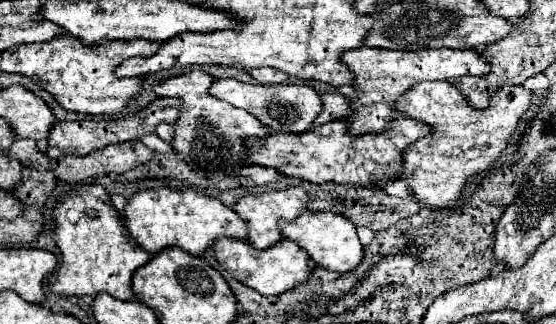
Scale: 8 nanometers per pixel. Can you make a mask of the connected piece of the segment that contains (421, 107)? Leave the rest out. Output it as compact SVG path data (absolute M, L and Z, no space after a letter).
M449 81L417 83L405 91L395 109L415 121L431 127L431 133L417 139L403 151L403 181L417 203L431 207L451 207L461 195L461 187L469 175L477 175L493 167L511 141L519 117L535 101L535 95L519 85L507 85L489 97L487 109L471 109L459 89Z

